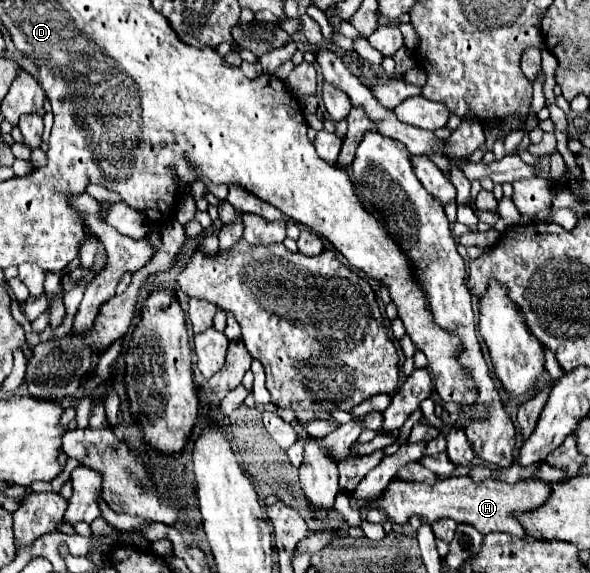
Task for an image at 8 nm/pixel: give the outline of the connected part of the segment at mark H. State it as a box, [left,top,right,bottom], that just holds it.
[381,476,551,538]

